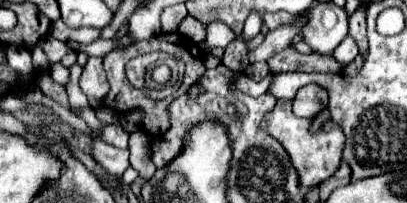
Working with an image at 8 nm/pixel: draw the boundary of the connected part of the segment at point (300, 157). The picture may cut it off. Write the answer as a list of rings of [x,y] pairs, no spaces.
[[[278,99],[272,111],[264,115],[262,127],[266,133],[270,133],[276,141],[284,145],[288,151],[288,157],[300,177],[300,187],[314,187],[320,185],[324,179],[328,179],[332,173],[336,173],[336,167],[340,165],[342,159],[342,149],[344,149],[344,133],[340,125],[334,121],[326,121],[318,131],[312,131],[312,119],[300,119],[292,113],[292,101],[290,99]]]

